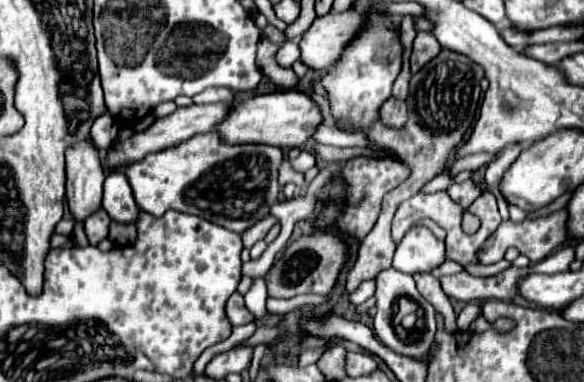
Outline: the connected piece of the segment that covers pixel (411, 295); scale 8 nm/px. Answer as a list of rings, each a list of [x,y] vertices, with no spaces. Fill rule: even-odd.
[[[389,267],[375,277],[375,283],[377,283],[375,289],[377,315],[373,321],[375,337],[395,353],[401,353],[405,357],[421,357],[423,353],[427,353],[429,347],[433,345],[433,337],[437,331],[435,309],[429,305],[429,301],[423,301],[423,297],[419,297],[413,277]],[[405,305],[411,305],[411,309],[405,311]]]

